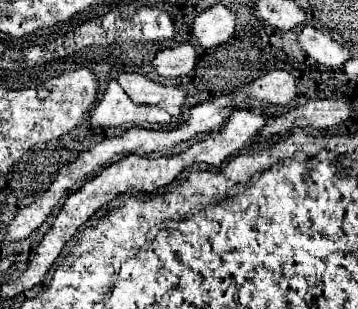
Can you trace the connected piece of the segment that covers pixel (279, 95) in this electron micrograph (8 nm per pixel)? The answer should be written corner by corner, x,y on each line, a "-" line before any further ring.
283,69
269,71
267,75
255,79
247,89
249,89
249,97
277,105
287,105
299,95
297,77
293,77
291,71
283,71

